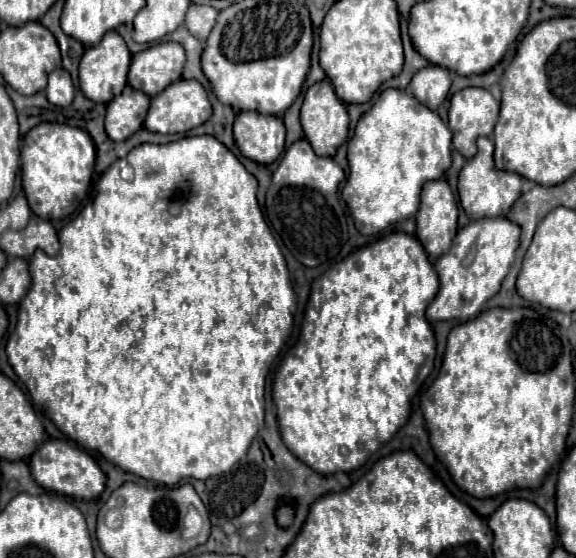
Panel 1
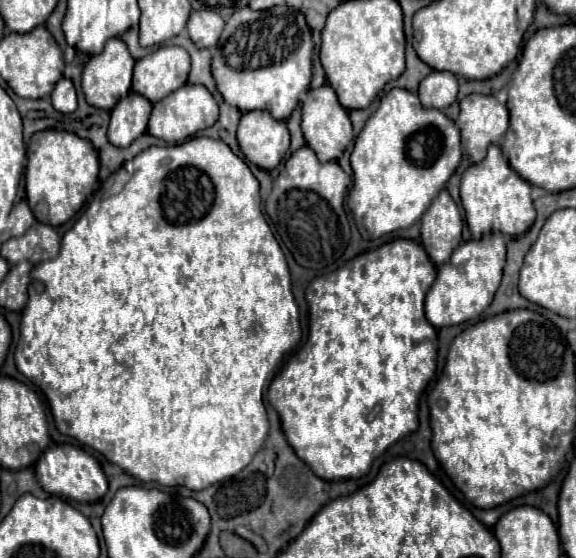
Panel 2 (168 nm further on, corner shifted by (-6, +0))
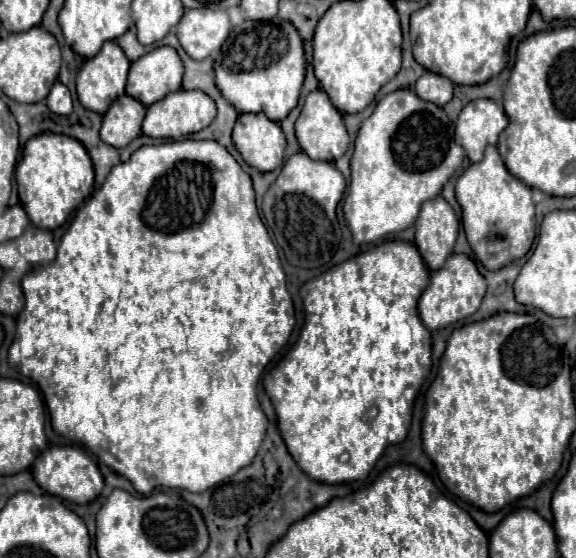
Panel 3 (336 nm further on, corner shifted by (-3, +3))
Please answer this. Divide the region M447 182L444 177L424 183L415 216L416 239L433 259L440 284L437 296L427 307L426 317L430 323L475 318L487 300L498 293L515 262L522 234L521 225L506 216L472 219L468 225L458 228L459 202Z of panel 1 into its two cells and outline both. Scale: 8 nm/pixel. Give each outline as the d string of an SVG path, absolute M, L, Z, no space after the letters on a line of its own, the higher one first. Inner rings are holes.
M444 178L427 181L421 188L420 205L417 210L416 220L416 239L423 244L425 252L431 259L436 259L449 251L452 241L458 232L458 200L454 196L452 188Z
M506 216L472 219L468 225L458 228L449 251L433 259L440 287L427 307L427 320L430 323L446 320L459 322L475 318L484 309L487 300L498 293L515 262L521 234L521 225Z

